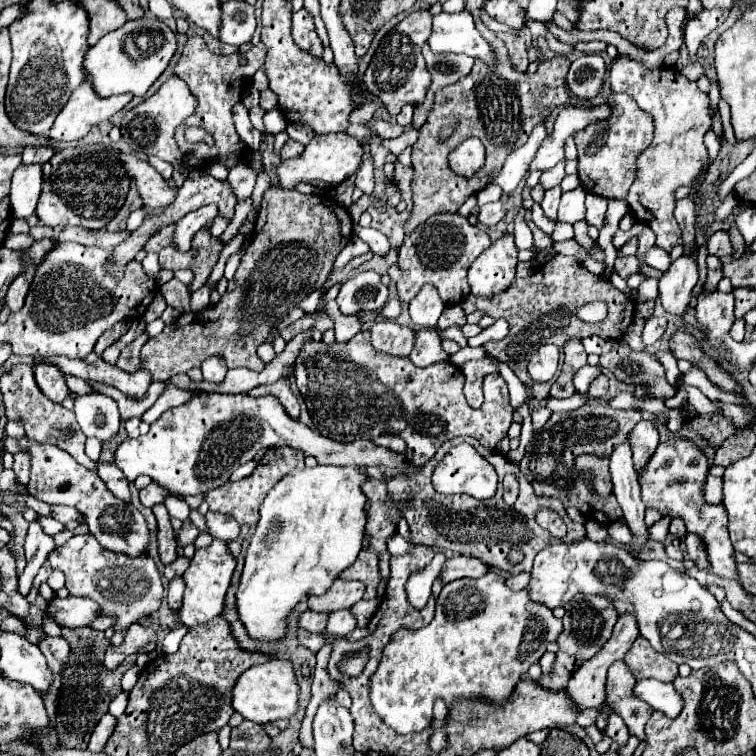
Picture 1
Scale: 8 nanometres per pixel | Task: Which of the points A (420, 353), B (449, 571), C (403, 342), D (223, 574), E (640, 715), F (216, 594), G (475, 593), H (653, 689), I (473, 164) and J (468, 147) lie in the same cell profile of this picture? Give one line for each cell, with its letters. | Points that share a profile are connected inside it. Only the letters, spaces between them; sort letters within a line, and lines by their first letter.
A
B
C
D F
E
G
H
I J

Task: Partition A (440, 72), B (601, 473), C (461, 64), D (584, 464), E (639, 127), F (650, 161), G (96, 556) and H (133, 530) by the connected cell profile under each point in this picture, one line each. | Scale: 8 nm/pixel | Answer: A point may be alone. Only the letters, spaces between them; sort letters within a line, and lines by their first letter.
A C
B D
E
F
G
H

